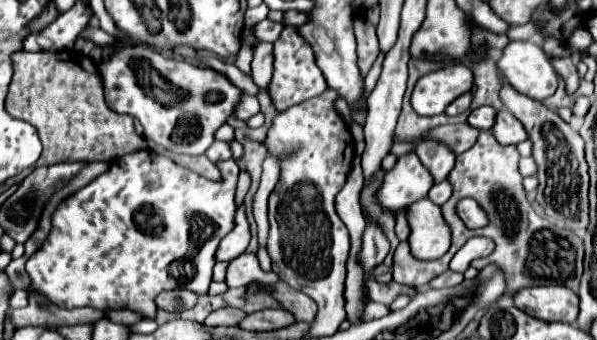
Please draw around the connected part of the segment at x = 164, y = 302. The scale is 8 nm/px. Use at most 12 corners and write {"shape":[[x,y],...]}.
{"shape":[[188,289],[162,291],[156,305],[168,311],[194,307],[198,295]]}

